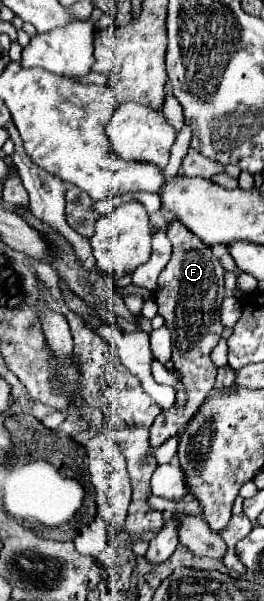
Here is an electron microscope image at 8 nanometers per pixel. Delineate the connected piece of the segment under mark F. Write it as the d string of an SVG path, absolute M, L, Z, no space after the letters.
M174 220L168 226L166 234L172 242L172 258L158 276L158 284L162 284L164 290L158 290L154 294L154 300L158 302L158 314L166 318L166 328L172 332L172 360L174 366L182 372L182 384L188 388L188 402L182 408L172 406L170 410L162 410L158 414L158 418L150 426L152 448L174 436L196 414L196 410L214 388L218 368L212 364L210 352L220 342L224 332L224 326L220 322L220 306L224 300L224 268L220 260L198 236L190 234L190 230L182 226L182 222Z

